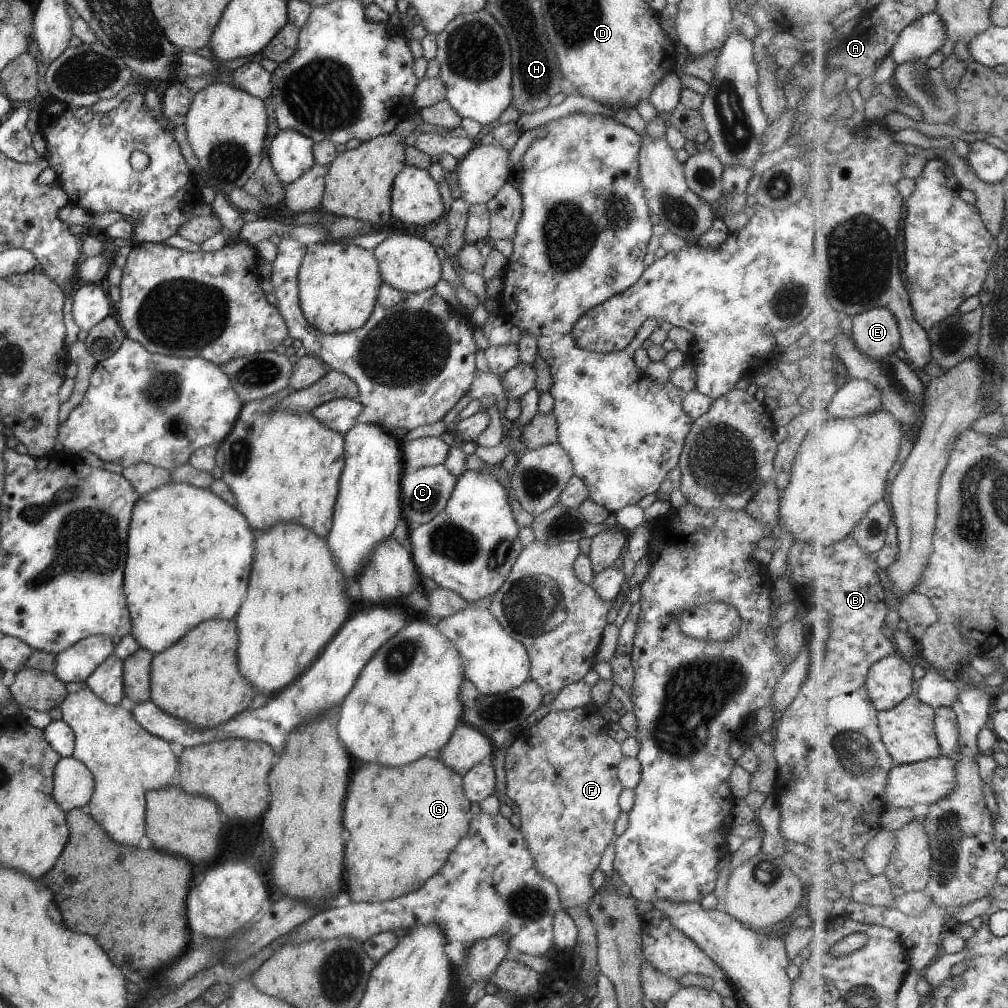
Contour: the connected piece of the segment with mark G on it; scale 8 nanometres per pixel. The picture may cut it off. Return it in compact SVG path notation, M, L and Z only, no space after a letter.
M423 756L399 768L363 764L349 778L343 806L343 828L349 832L343 850L343 878L349 900L383 902L417 890L443 866L453 847L465 836L472 815L462 787L462 776L437 758Z

